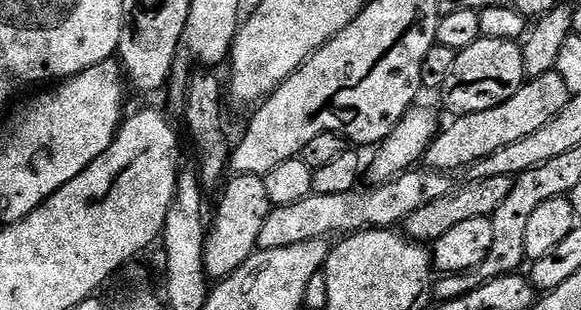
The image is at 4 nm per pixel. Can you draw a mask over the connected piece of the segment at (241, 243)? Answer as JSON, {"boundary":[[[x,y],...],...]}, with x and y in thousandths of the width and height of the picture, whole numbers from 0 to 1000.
{"boundary":[[[444,565],[394,568],[384,587],[379,652],[372,661],[372,690],[363,690],[361,735],[351,784],[349,877],[360,897],[384,900],[394,894],[432,816],[442,813],[444,758],[451,758],[451,732],[470,674],[465,629],[460,626],[456,574]]]}

